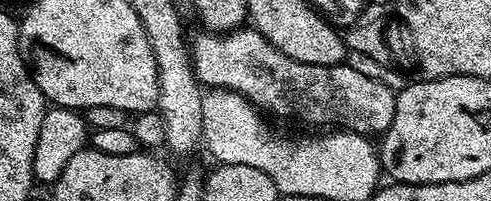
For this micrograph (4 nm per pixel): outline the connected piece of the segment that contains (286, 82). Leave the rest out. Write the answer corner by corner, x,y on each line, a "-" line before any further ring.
243,26
225,34
203,31
201,35
192,40
192,63
199,84
207,89
227,88
229,92
240,94
255,108
271,117
295,116
306,124
326,124
322,126
358,132
361,136
374,138
392,126
392,118
396,114
396,92
372,78
364,77
359,71
350,69
345,62
328,66
296,62
296,58
288,58
276,50
276,46
272,46
272,42
268,42
268,38
264,38
264,34
260,34
253,26

